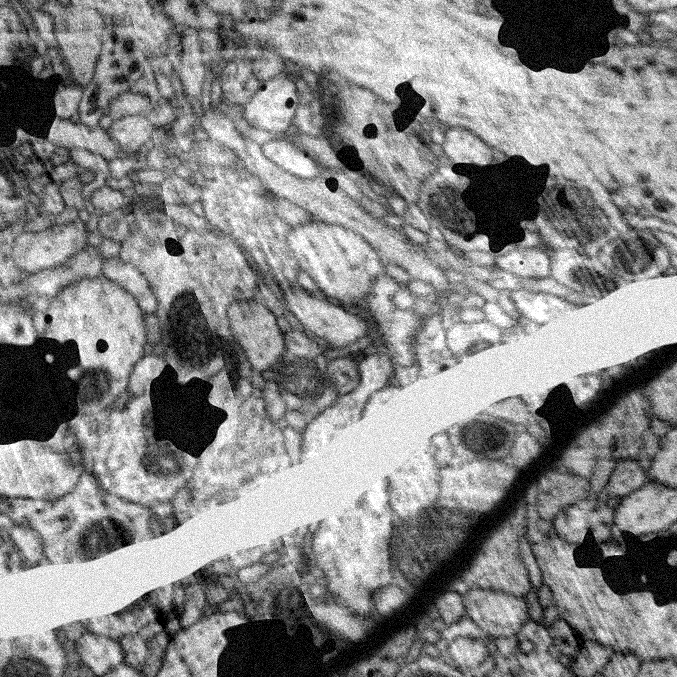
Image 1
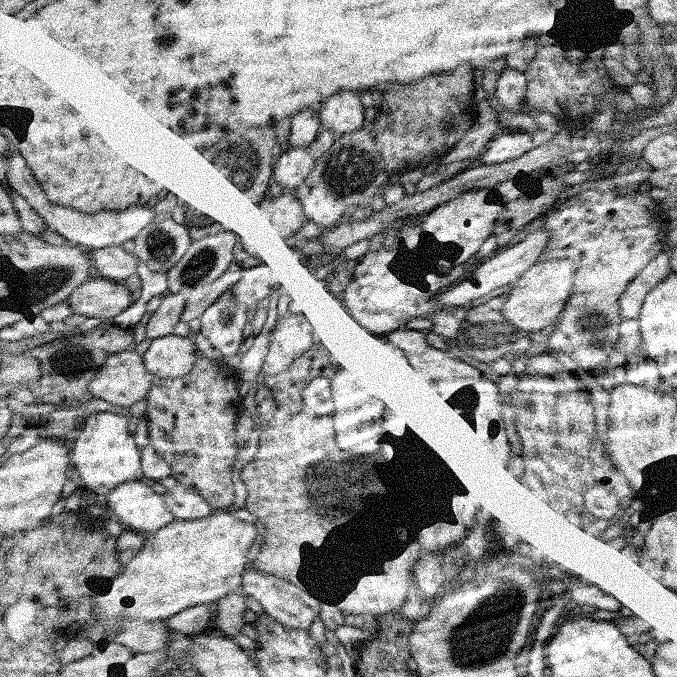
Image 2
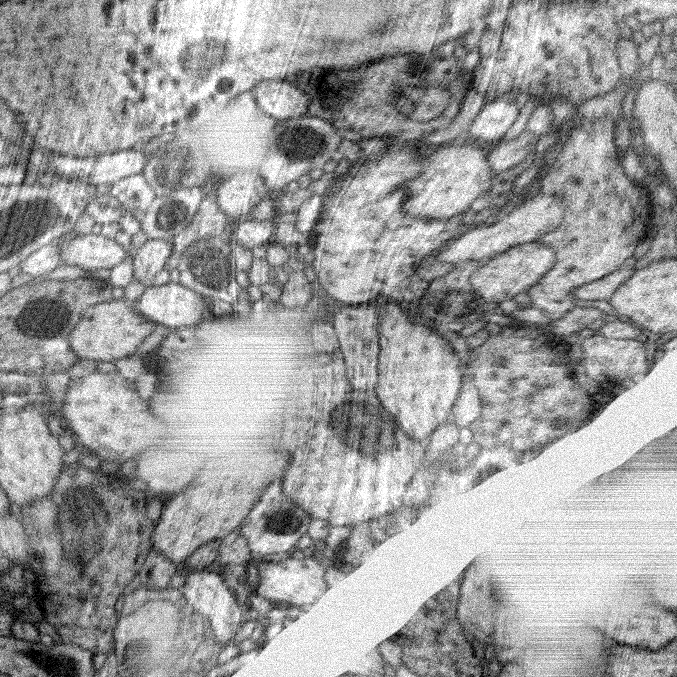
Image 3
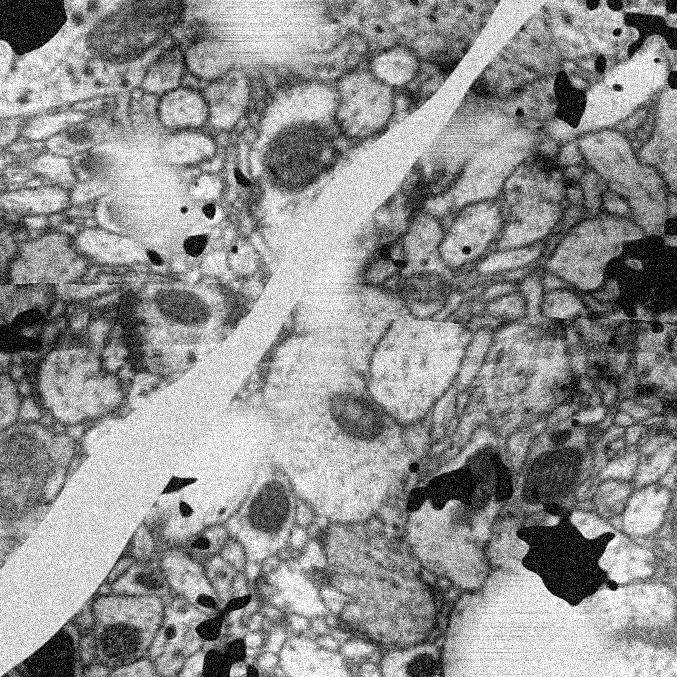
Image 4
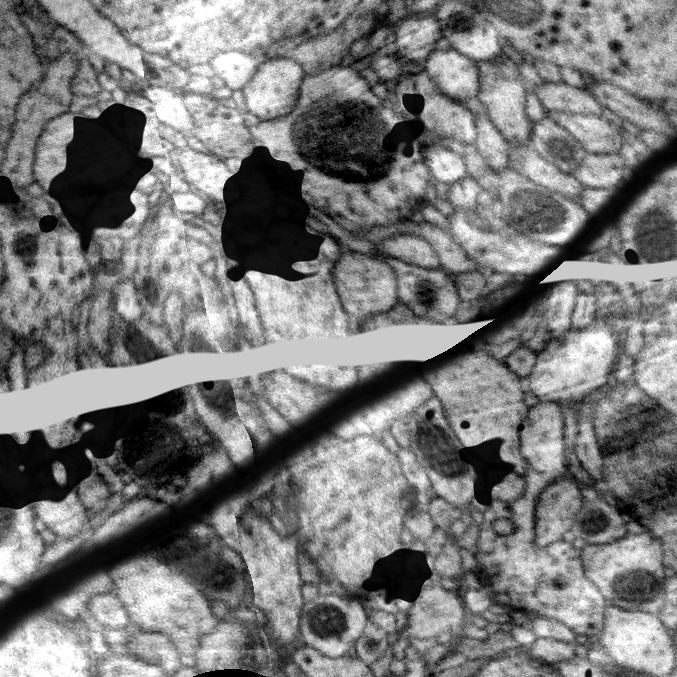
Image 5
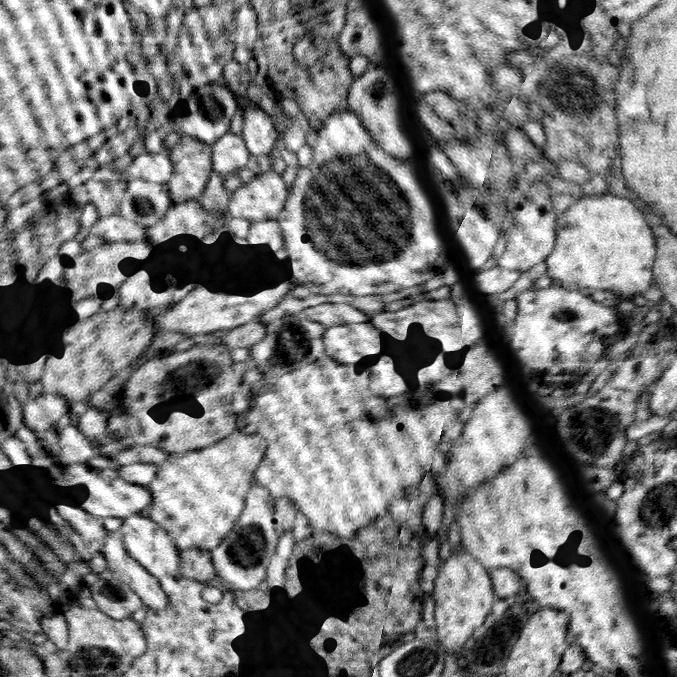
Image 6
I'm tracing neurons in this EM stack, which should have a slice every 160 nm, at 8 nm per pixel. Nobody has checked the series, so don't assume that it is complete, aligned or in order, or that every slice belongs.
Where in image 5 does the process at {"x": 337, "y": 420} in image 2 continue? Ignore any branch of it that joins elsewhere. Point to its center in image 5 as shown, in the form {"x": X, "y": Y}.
{"x": 364, "y": 282}

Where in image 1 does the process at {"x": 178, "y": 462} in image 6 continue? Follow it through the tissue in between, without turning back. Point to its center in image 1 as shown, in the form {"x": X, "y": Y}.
{"x": 595, "y": 591}

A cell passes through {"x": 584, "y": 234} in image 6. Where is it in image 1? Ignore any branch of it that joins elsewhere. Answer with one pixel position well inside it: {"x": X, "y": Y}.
{"x": 91, "y": 339}

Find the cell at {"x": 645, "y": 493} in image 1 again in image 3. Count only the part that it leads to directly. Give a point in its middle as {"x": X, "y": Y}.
{"x": 170, "y": 471}

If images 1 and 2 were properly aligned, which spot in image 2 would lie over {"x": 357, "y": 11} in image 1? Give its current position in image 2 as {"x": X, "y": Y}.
{"x": 437, "y": 0}

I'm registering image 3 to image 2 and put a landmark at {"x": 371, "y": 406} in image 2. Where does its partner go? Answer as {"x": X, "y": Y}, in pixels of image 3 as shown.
{"x": 370, "y": 355}

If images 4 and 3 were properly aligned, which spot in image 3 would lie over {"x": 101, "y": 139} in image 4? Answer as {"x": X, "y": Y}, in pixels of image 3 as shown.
{"x": 177, "y": 178}

